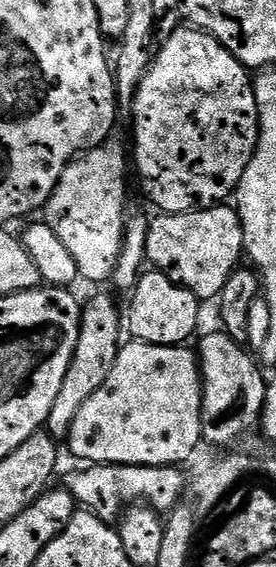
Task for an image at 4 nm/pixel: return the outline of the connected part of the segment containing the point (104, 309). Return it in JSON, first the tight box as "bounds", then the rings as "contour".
{"bounds":[44,296,124,442],"contour":[[[94,296],[82,304],[82,321],[80,322],[80,338],[76,342],[76,350],[72,354],[72,362],[68,374],[64,374],[64,383],[60,386],[60,394],[56,394],[56,403],[48,410],[44,428],[55,440],[62,442],[69,437],[72,422],[76,422],[76,414],[80,414],[80,406],[104,386],[108,374],[112,374],[112,366],[116,366],[118,350],[123,343],[124,316],[118,313],[118,304],[110,296]]]}

